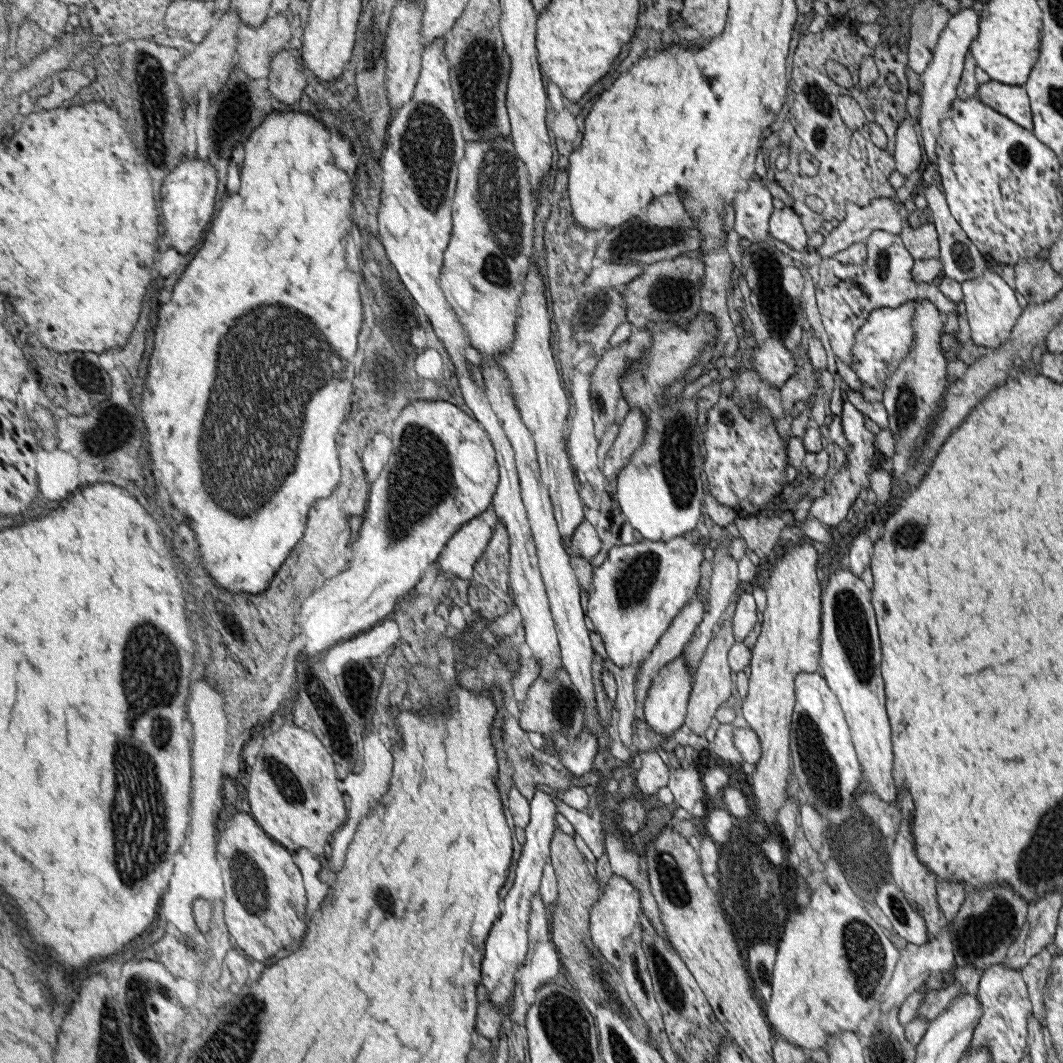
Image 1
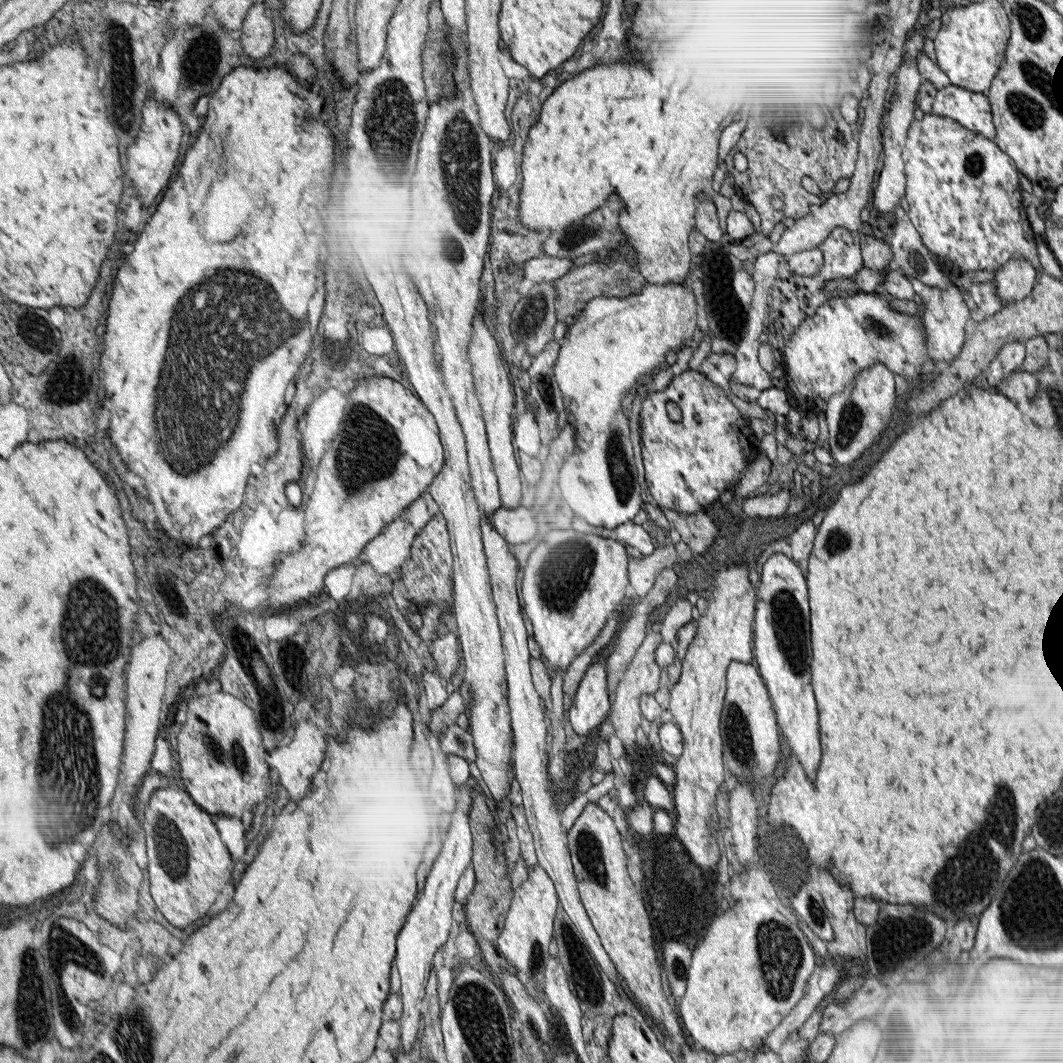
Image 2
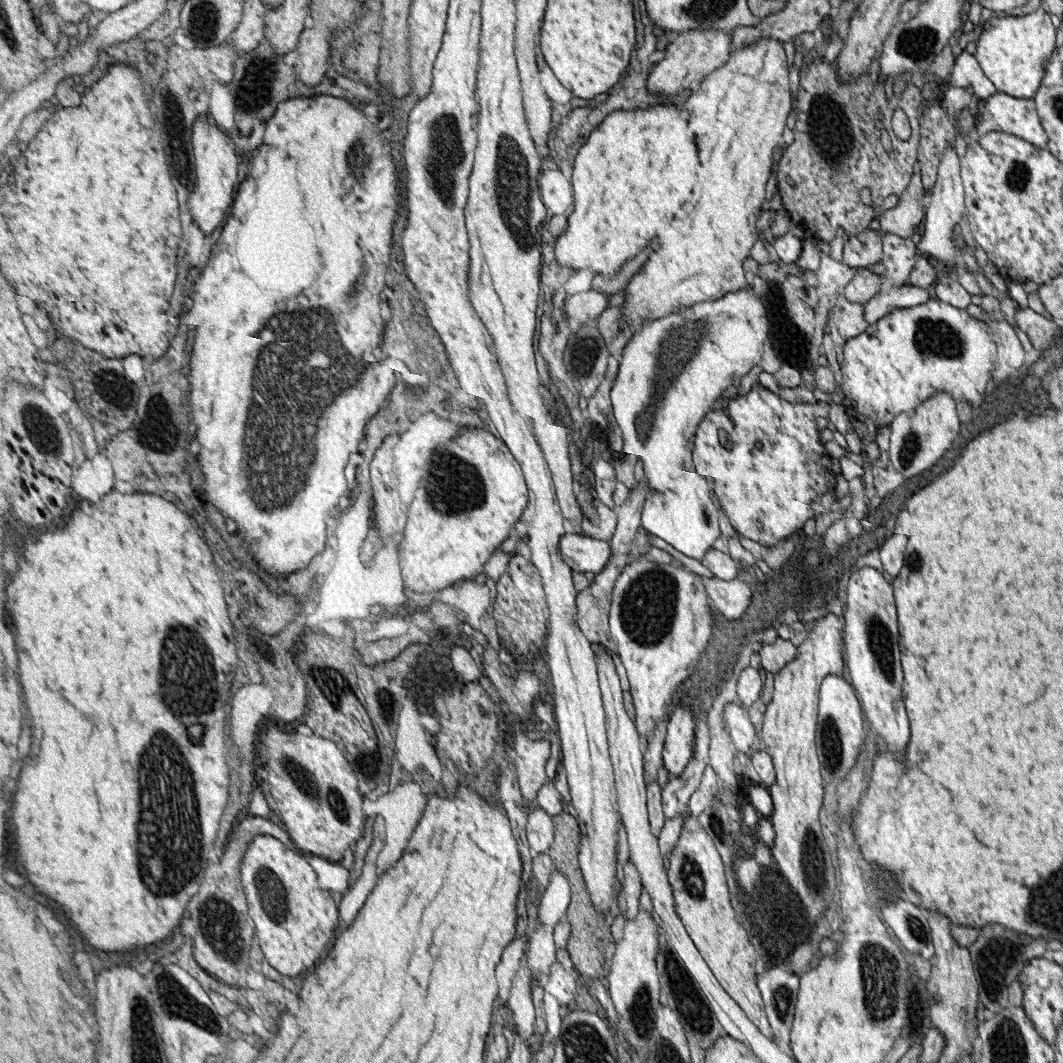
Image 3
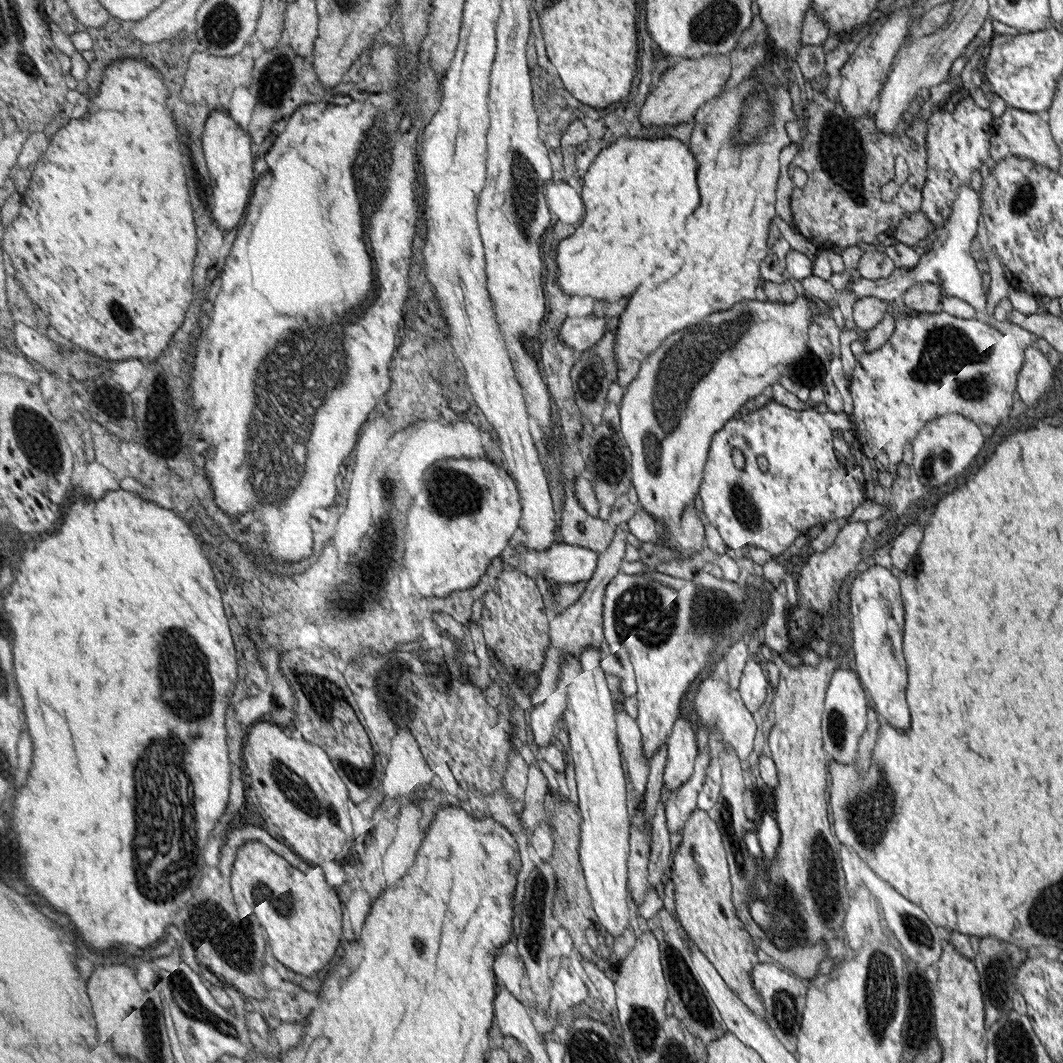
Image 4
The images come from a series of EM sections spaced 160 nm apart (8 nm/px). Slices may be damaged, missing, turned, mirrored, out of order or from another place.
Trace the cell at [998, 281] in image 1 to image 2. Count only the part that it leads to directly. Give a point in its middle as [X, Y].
[944, 317]

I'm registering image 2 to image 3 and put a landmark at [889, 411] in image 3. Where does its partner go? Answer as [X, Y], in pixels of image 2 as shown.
[835, 406]

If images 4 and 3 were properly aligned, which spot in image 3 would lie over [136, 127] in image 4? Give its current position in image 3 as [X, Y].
[135, 120]

